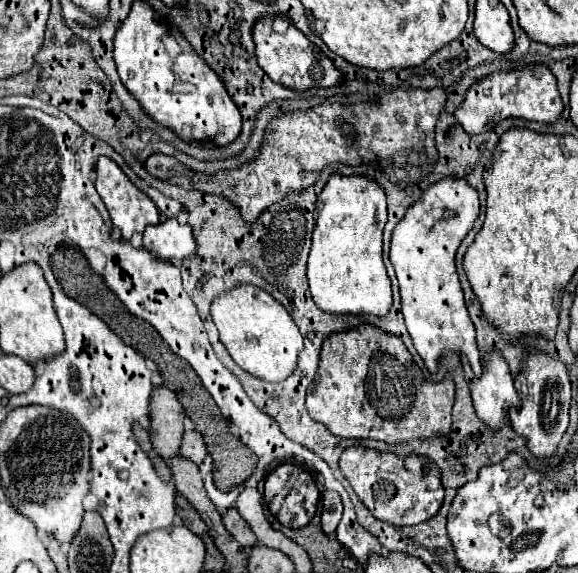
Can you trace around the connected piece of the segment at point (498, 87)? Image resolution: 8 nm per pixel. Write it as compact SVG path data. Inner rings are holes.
M546 64L540 66L524 66L510 72L492 72L486 78L474 82L464 102L456 108L456 118L462 124L462 128L468 134L480 134L490 128L492 120L504 120L504 118L526 118L534 122L554 122L562 114L562 98L556 86L556 76L550 72Z

